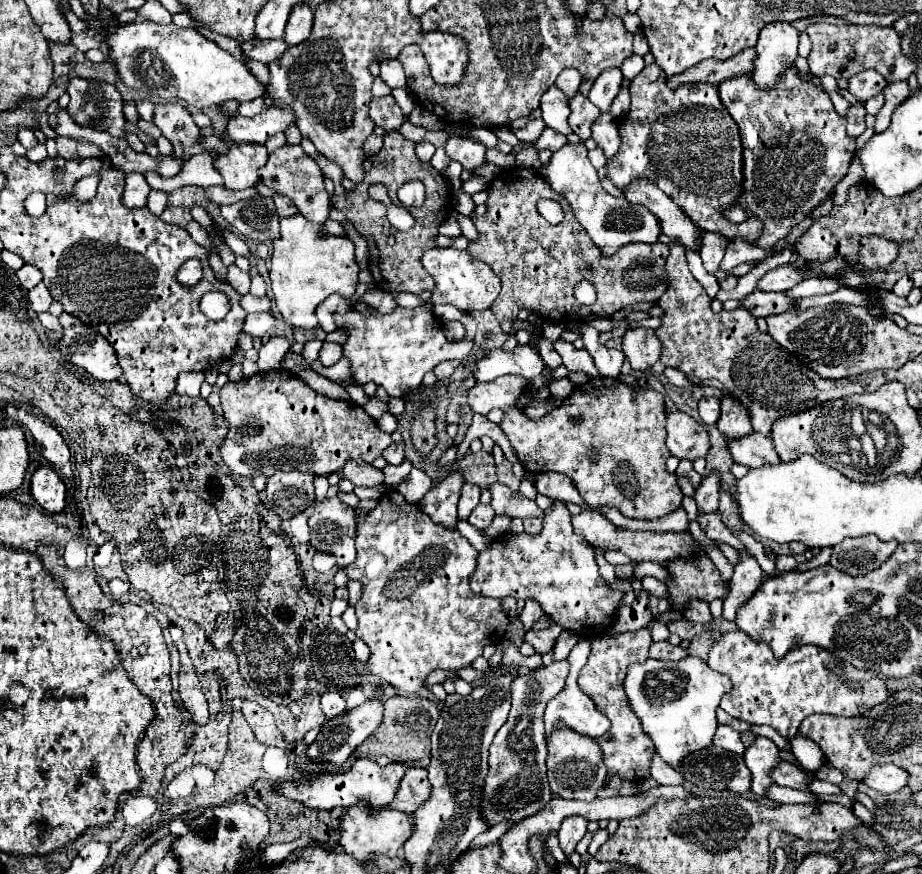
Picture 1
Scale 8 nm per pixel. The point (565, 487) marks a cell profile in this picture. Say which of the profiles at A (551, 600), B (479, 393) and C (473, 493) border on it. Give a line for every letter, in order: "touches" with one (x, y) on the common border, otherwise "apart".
A: touches (560, 501)
B: touches (569, 478)
C: apart

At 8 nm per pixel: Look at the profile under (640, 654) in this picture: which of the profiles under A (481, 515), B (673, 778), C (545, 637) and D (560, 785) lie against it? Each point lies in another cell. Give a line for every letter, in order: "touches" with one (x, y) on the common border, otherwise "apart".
A: apart
B: touches (650, 764)
C: apart
D: touches (602, 760)

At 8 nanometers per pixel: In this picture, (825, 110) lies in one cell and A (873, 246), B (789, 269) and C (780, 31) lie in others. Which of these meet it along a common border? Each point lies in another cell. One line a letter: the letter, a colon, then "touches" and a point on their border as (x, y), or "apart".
A: apart
B: apart
C: touches (774, 86)

